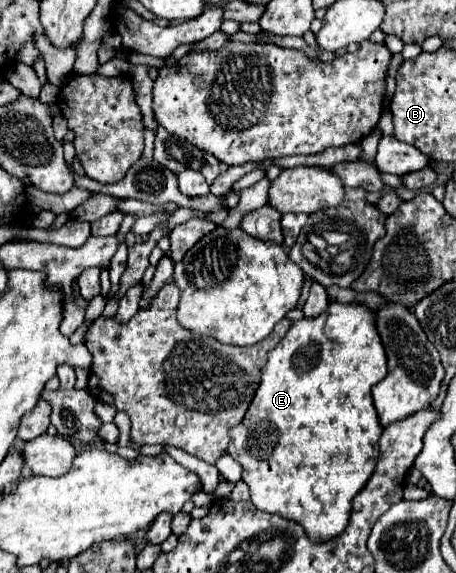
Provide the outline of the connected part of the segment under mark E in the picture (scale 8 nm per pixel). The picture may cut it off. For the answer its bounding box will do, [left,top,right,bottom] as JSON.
[229,303,387,541]

